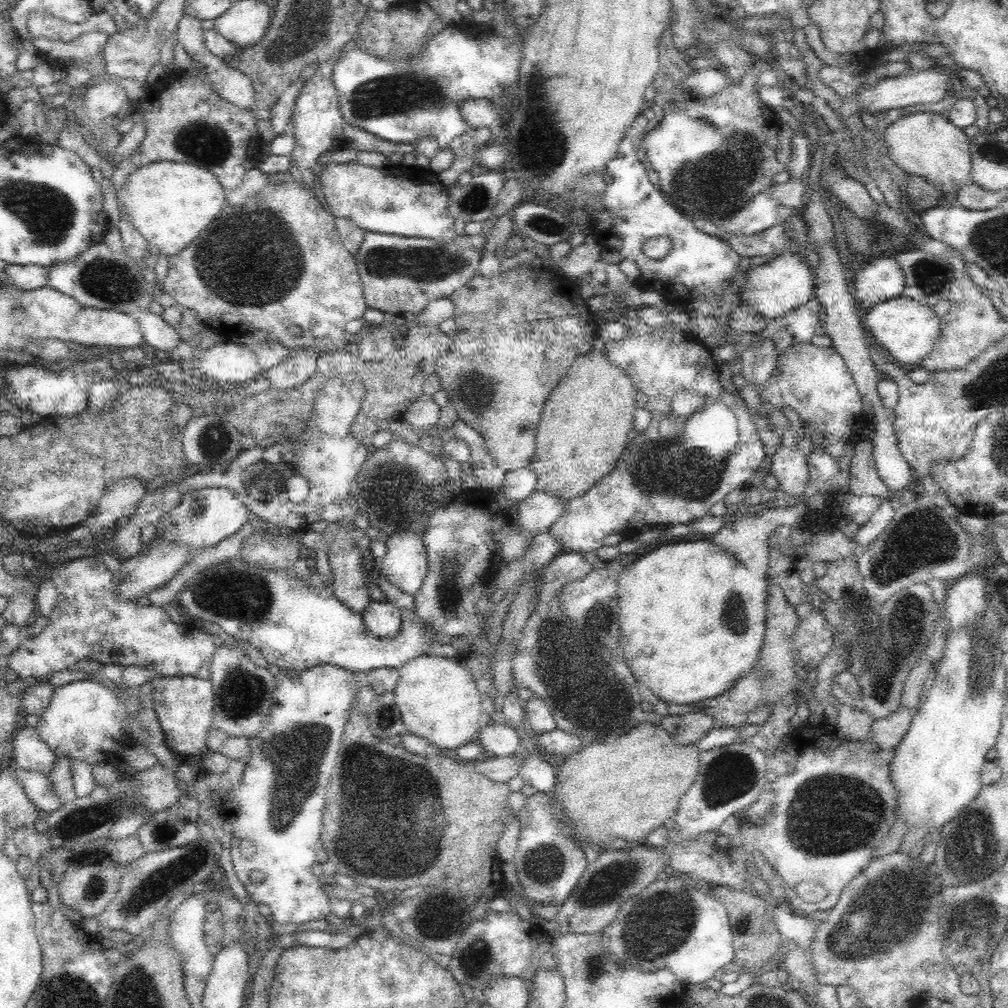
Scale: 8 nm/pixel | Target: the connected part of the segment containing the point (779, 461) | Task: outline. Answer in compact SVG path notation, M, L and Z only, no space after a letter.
M798 445L782 446L771 456L771 474L779 482L780 489L793 497L799 497L810 484L807 456Z

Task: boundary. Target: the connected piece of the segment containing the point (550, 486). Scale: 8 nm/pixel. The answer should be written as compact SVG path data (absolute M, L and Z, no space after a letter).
M592 350L581 354L575 358L575 361L570 367L570 372L564 375L564 380L550 392L550 396L544 402L544 408L542 408L542 414L540 414L540 420L538 422L538 428L536 432L536 450L534 450L534 456L528 467L536 473L536 491L544 491L548 494L556 495L556 497L568 502L571 498L579 497L581 494L590 490L596 481L607 476L615 468L616 462L619 462L620 456L623 454L624 446L630 441L628 439L628 431L631 428L632 420L634 420L634 410L636 410L636 396L637 388L634 387L632 379L628 377L628 374L624 370L620 369L620 365L612 363L608 360L603 350Z

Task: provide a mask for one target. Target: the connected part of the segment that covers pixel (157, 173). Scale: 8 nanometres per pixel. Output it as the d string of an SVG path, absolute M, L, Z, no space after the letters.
M171 161L145 162L141 168L134 168L128 181L116 190L116 198L120 212L128 215L132 225L140 231L149 246L155 252L168 256L184 250L226 205L225 188L210 170L191 163Z

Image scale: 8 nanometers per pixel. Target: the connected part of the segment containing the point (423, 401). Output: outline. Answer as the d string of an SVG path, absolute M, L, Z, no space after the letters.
M423 394L405 410L402 420L412 426L412 430L415 432L414 438L418 439L421 436L427 436L427 431L432 426L441 424L439 417L440 407L436 405L432 396Z

